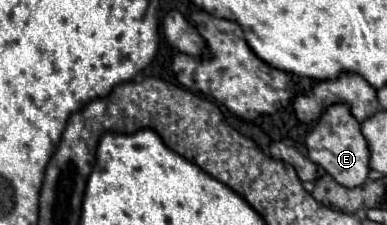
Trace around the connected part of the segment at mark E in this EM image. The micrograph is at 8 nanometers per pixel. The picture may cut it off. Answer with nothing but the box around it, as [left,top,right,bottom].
[307,103,369,187]

